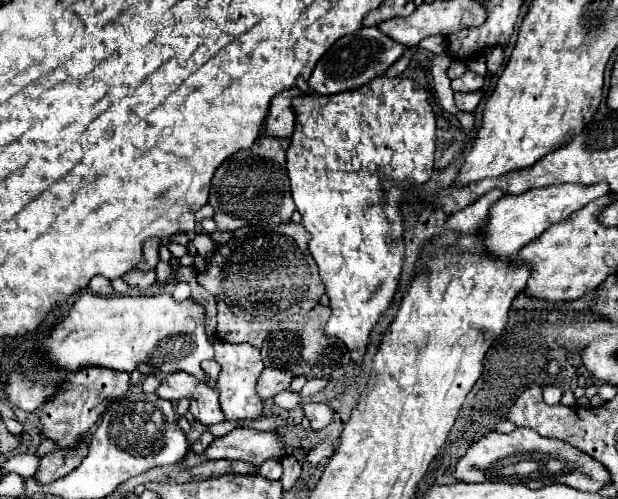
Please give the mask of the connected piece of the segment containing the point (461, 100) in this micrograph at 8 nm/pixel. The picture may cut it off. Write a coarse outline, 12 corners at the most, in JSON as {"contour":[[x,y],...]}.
{"contour":[[482,91],[454,93],[460,111],[474,111]]}

